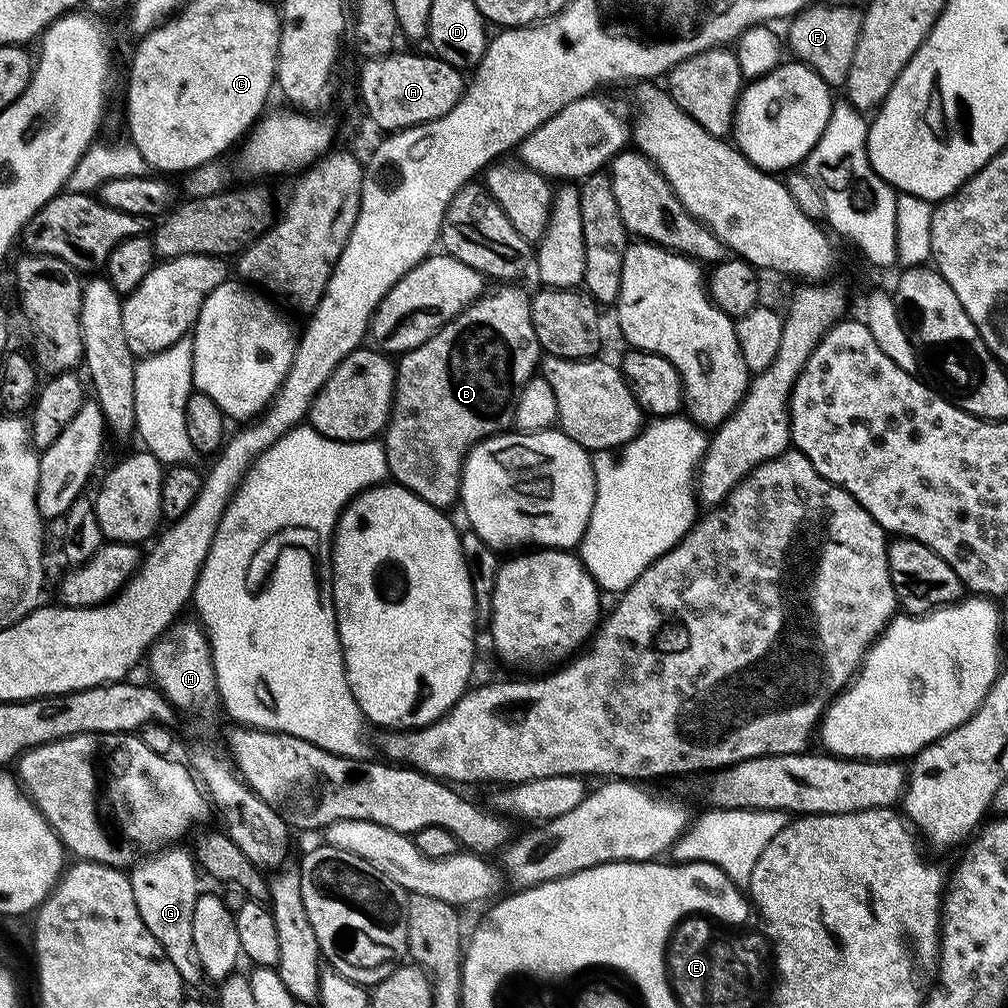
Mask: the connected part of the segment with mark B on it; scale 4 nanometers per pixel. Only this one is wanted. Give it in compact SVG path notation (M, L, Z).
M500 286L497 292L489 291L480 297L475 304L458 313L446 326L442 326L422 346L403 353L396 364L396 389L392 399L392 413L388 419L388 427L382 433L382 443L386 450L386 462L388 463L389 477L395 483L401 484L406 490L410 490L422 502L430 502L430 506L441 510L448 510L460 498L460 475L464 472L464 459L468 457L468 451L476 444L481 444L490 436L499 436L511 429L516 422L516 403L520 397L520 391L526 386L526 382L537 375L542 364L542 349L538 342L538 334L534 334L534 322L530 307L530 296L526 291L516 288L520 286Z

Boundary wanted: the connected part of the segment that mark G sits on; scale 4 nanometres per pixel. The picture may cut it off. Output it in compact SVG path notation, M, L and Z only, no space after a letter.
M168 846L141 859L131 869L130 875L134 902L138 906L138 914L142 914L142 922L146 922L146 930L150 930L154 938L158 938L162 950L166 950L166 959L174 962L185 985L192 986L205 979L205 972L199 964L198 954L195 953L193 931L194 908L198 895L198 865L193 853L180 847L184 846Z

